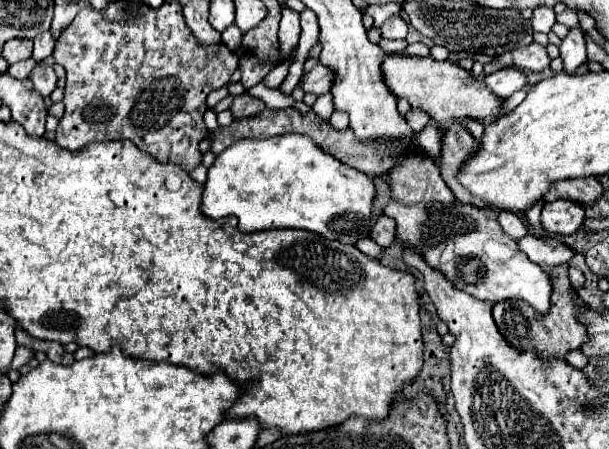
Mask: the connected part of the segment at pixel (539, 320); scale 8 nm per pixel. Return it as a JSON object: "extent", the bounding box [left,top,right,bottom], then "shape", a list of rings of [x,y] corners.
{"extent":[493,265,587,359],"shape":[[[559,265],[551,271],[551,281],[553,281],[553,299],[551,299],[551,311],[549,315],[539,315],[535,313],[525,301],[499,301],[493,305],[493,319],[501,331],[501,335],[505,337],[505,341],[519,349],[519,351],[527,351],[527,349],[535,349],[537,357],[551,359],[565,359],[571,351],[579,349],[587,339],[587,325],[581,323],[579,311],[583,307],[587,307],[577,295],[573,295],[569,277],[567,277],[567,269],[569,265]]]}

